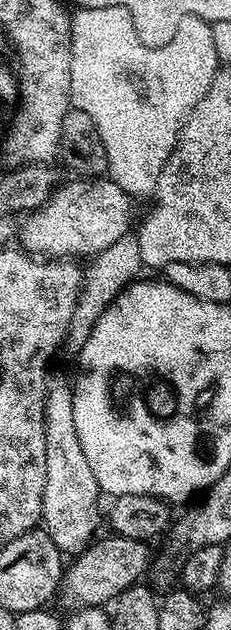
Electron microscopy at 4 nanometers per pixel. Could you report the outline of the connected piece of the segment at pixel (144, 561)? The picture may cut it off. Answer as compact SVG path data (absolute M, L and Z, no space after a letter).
M107 536L93 541L91 546L75 559L76 562L67 567L58 591L59 601L64 601L69 611L87 610L89 608L104 608L115 603L124 590L137 585L140 578L149 573L150 563L154 558L147 541L139 538L122 538Z

